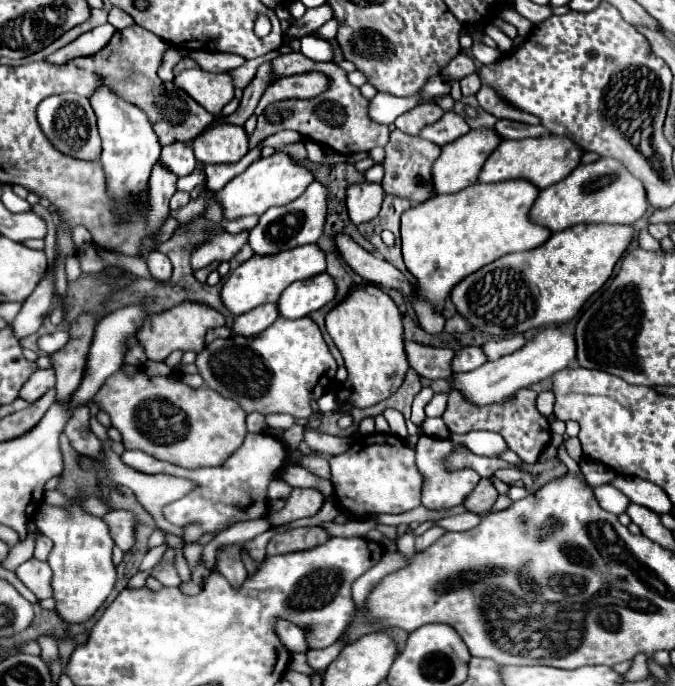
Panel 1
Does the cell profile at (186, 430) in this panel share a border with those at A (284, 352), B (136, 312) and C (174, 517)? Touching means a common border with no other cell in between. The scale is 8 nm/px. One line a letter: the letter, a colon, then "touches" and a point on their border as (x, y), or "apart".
A: touches (226, 397)
B: touches (105, 380)
C: touches (184, 466)

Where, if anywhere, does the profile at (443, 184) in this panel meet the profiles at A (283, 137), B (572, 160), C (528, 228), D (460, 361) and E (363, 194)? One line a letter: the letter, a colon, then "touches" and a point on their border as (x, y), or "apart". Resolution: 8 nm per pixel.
A: apart
B: touches (485, 160)
C: touches (457, 191)
D: apart
E: apart

